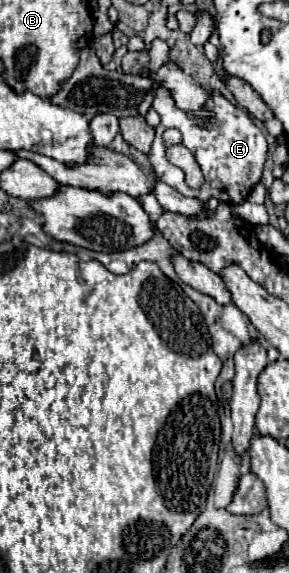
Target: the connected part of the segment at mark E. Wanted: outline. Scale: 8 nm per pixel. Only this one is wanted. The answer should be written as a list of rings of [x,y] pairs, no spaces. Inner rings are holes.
[[[166,88],[156,90],[152,106],[160,114],[160,124],[154,128],[156,134],[154,134],[152,148],[148,152],[148,160],[152,164],[154,174],[162,182],[170,184],[180,194],[184,194],[188,198],[196,198],[196,200],[200,200],[200,204],[204,204],[204,212],[200,212],[200,216],[192,216],[192,218],[202,220],[208,216],[206,204],[210,198],[218,198],[220,202],[226,202],[226,204],[244,202],[262,176],[262,166],[266,162],[266,152],[268,152],[266,138],[262,136],[262,130],[254,124],[252,116],[248,116],[248,112],[244,112],[242,108],[234,106],[228,98],[224,98],[216,90],[206,92],[206,104],[204,104],[204,112],[210,112],[214,116],[212,126],[204,126],[204,120],[196,118],[190,112],[184,112],[182,108],[176,108],[176,104],[172,100],[172,92],[168,92]],[[168,126],[176,126],[182,132],[182,144],[191,151],[203,176],[206,176],[202,188],[198,188],[198,190],[188,188],[188,184],[184,182],[184,172],[166,160],[166,146],[162,142],[162,132]]]

